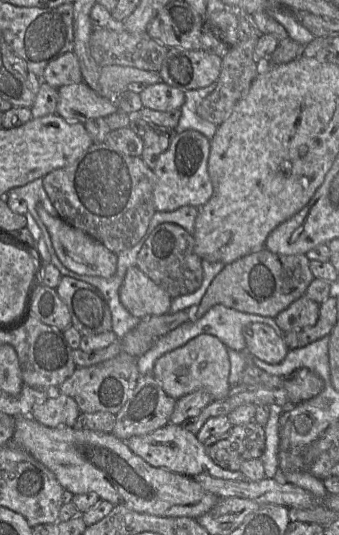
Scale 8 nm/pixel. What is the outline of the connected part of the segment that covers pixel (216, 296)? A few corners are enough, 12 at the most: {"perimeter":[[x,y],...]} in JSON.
{"perimeter":[[265,247],[212,280],[196,321],[215,305],[275,318],[303,295],[306,255]]}

